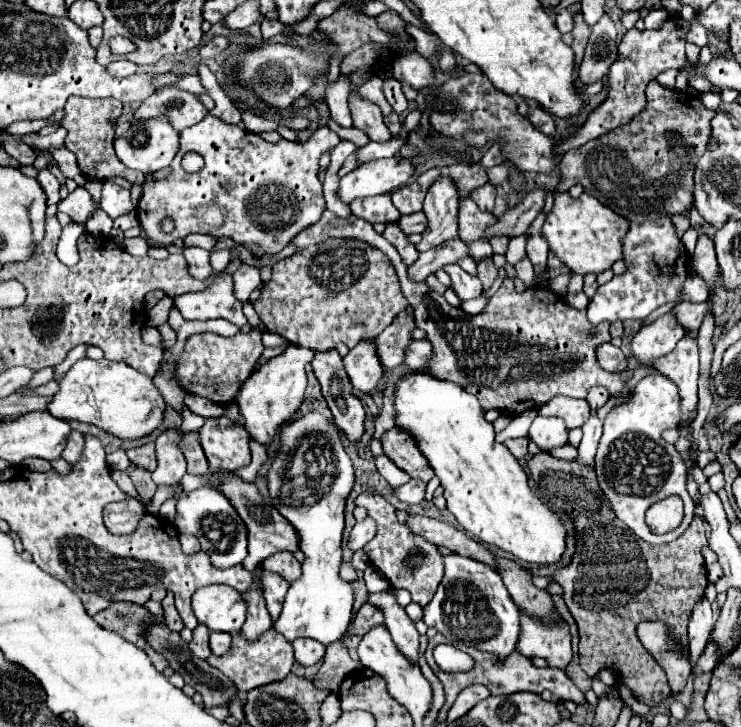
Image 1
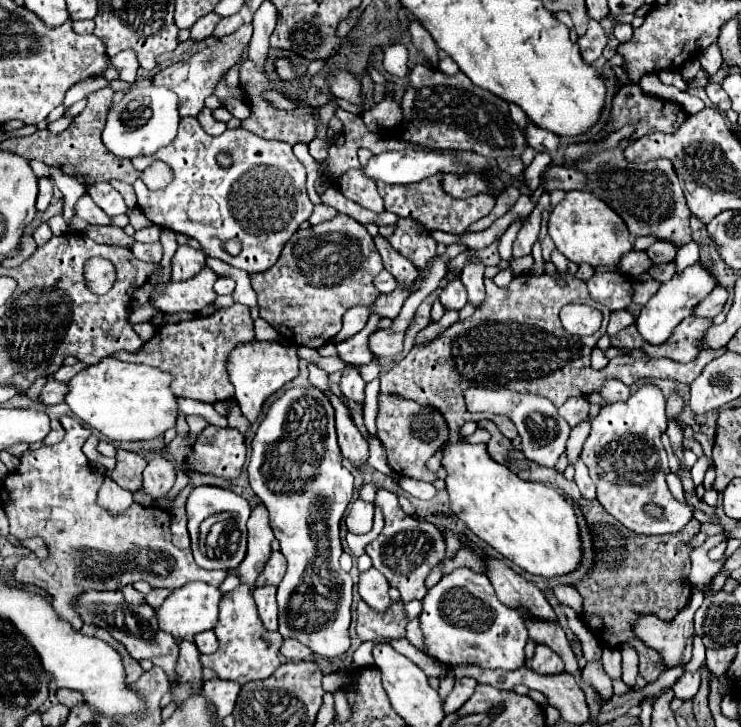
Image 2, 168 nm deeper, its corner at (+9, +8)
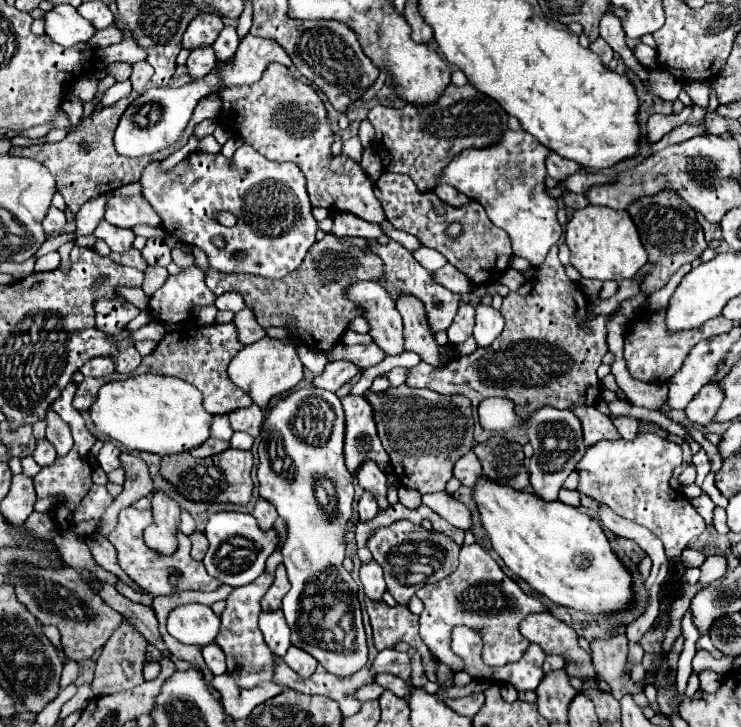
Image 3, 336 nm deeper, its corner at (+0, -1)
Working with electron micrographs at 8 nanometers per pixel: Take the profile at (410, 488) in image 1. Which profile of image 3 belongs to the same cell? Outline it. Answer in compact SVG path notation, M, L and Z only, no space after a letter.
M432 492L432 494L424 494L422 496L422 504L426 504L428 508L432 508L436 514L440 514L444 520L448 520L452 526L468 530L470 528L470 510L454 500L450 494L446 492Z

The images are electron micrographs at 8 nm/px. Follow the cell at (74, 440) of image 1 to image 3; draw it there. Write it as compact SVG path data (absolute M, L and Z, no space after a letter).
M48 410L45 419L46 422L48 422L48 428L46 428L46 440L56 448L58 456L68 454L70 448L72 448L72 434L70 434L68 424L62 422L62 418L60 418L53 410Z

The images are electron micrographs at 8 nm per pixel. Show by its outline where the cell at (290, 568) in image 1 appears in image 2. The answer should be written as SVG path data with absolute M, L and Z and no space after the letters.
M273 551L263 573L257 577L257 587L263 587L263 585L279 585L281 579L283 579L283 573L285 573L285 567L287 567L287 561L283 561L283 555L279 551Z

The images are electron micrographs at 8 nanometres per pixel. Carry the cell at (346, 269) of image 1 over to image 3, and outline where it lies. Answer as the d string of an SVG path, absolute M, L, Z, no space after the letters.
M326 234L322 240L312 244L300 266L280 280L252 274L222 274L210 268L206 272L206 284L216 296L224 292L240 292L246 306L254 310L262 328L288 326L310 350L324 352L340 342L348 324L356 316L364 314L364 310L348 298L346 288L362 280L380 282L382 274L384 264L372 254L372 250L368 250L368 240L336 238L336 234Z

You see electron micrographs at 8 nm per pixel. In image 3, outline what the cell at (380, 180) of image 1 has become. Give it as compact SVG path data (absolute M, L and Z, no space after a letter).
M508 130L502 140L488 148L470 148L456 158L440 172L438 184L450 184L468 198L480 202L488 218L508 232L512 238L514 254L530 260L530 264L540 266L548 250L558 242L562 226L556 220L558 202L546 196L544 188L544 160L548 150L524 130Z

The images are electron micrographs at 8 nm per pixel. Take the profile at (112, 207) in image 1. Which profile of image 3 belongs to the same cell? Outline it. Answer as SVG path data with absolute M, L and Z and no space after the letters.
M140 194L134 198L110 196L106 202L106 216L104 218L118 228L132 228L136 224L160 226L158 214L152 210L152 206Z

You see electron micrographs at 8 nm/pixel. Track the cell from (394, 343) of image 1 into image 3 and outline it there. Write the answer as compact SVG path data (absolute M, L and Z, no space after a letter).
M328 362L322 376L314 378L314 386L336 392L344 382L354 378L358 372L360 368L354 362Z

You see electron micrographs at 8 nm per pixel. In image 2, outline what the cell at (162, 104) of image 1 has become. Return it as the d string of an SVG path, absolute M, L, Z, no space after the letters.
M241 25L233 33L221 37L217 41L211 41L211 45L207 49L197 51L195 55L159 71L153 79L153 85L165 85L171 91L175 91L179 95L179 115L181 117L195 117L203 109L205 97L213 95L217 83L227 75L227 71L233 65L237 65L241 61L243 51L251 41L251 33L253 33L253 25Z

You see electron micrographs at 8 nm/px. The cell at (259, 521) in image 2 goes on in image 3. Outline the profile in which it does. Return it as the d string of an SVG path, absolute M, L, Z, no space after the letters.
M258 498L256 504L254 504L254 510L252 510L252 516L258 520L258 526L260 530L270 530L278 518L276 510L272 508L270 502L266 502L264 498Z

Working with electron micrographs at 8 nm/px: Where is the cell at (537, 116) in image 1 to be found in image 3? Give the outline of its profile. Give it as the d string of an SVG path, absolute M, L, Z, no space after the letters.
M548 152L546 170L548 170L548 174L550 174L554 180L564 180L566 176L578 172L580 166L574 164L572 160L568 160L568 158L560 158L560 156L556 156L554 152Z

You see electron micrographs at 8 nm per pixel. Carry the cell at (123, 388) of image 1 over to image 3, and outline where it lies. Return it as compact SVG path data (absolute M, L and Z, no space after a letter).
M140 374L104 384L88 412L96 430L110 440L128 450L144 450L160 456L188 452L206 442L214 418L202 408L200 392L192 384L158 374Z

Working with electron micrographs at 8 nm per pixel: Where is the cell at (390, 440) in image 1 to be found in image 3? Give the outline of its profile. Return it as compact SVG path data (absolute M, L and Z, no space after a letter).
M410 386L388 388L384 394L366 394L374 408L374 420L384 450L400 484L414 488L422 494L444 490L452 478L452 466L472 446L472 408L464 396L440 396L432 390L418 390Z

